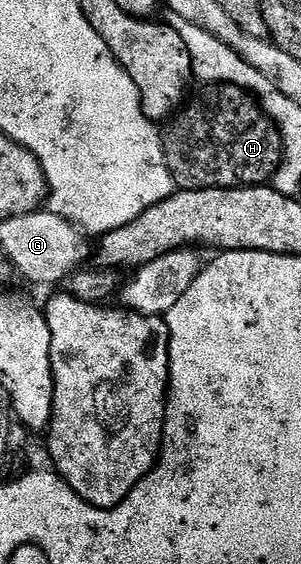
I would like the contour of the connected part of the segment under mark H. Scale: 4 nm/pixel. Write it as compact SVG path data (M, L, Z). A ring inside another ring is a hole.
M206 84L200 90L202 92L194 100L192 97L163 128L161 145L165 155L165 165L174 185L181 190L256 188L268 185L283 154L281 131L273 123L273 119L261 109L253 93L239 86Z

